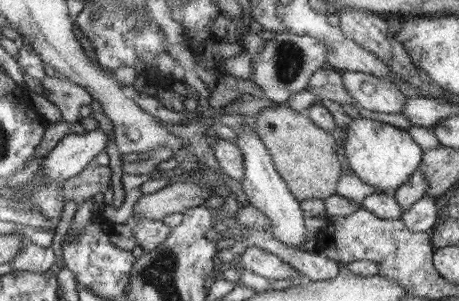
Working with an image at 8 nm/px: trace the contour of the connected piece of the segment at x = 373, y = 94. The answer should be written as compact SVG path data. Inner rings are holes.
M343 72L343 84L357 108L372 110L384 117L403 113L406 96L397 87L374 76Z

